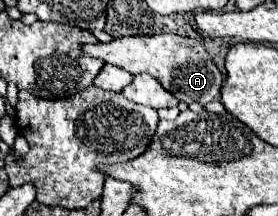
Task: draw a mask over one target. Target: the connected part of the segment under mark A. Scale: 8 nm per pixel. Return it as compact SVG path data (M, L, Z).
M152 35L152 37L120 37L112 43L96 43L96 45L84 45L84 53L96 59L102 59L104 63L116 65L126 69L132 75L150 73L156 77L164 89L168 89L176 99L184 103L200 103L208 105L212 101L220 99L222 89L222 73L210 59L206 47L200 41L194 41L190 37L182 35Z

